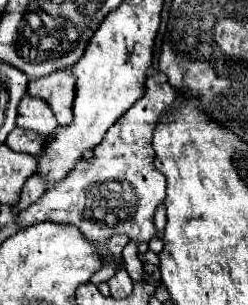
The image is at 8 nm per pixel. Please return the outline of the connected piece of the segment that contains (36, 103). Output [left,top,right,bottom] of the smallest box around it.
[16,94,58,136]

